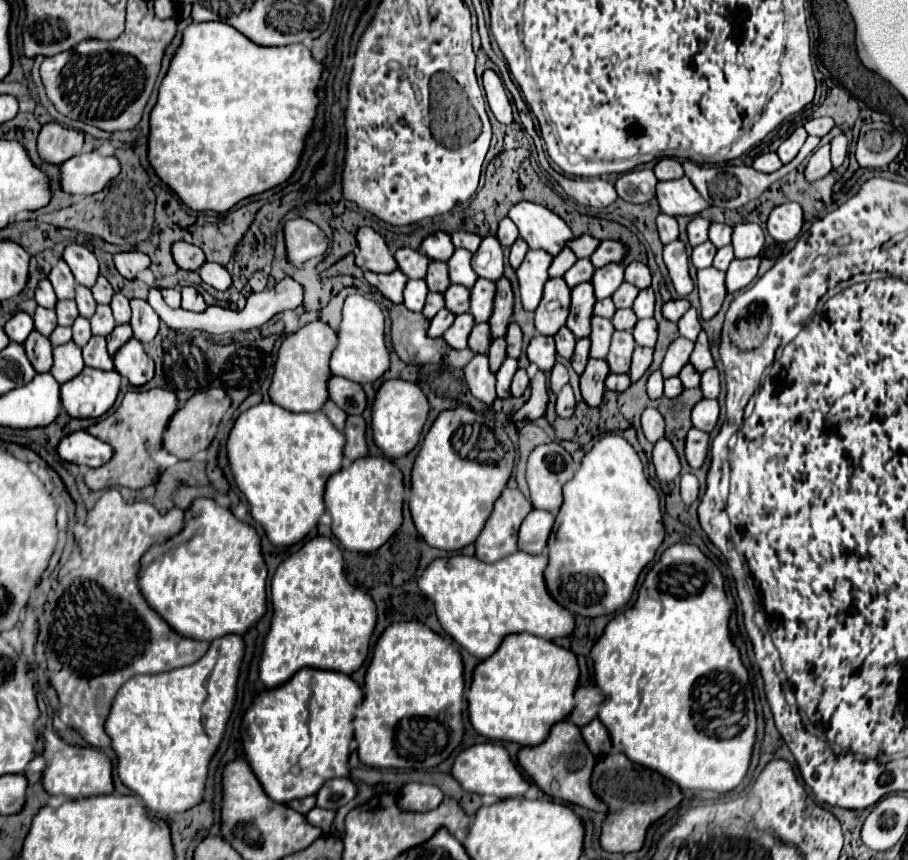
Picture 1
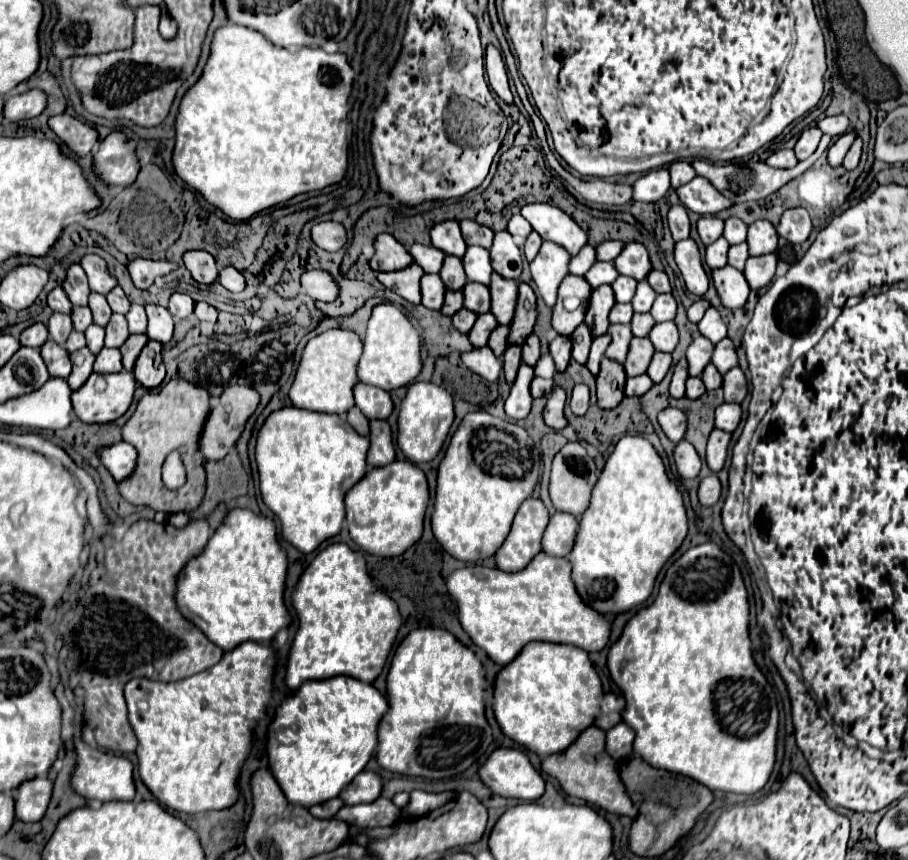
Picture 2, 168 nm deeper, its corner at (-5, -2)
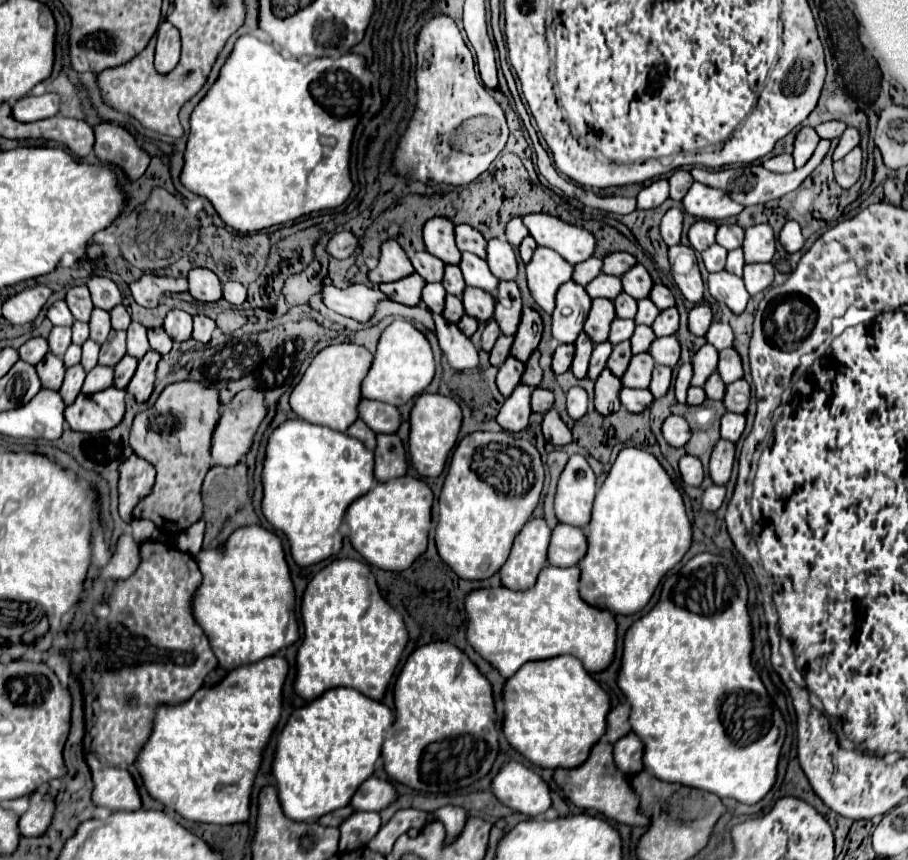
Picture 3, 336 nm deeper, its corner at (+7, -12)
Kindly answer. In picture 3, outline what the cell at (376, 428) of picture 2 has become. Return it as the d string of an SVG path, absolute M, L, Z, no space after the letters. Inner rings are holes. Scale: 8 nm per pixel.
M378 435L376 455L376 479L386 483L390 479L402 477L408 471L406 445L398 435Z

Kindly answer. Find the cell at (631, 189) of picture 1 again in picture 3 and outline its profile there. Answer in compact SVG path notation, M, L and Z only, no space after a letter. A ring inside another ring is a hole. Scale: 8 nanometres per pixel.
M658 179L652 185L644 187L638 193L638 209L652 209L662 205L668 199L668 181L666 179Z

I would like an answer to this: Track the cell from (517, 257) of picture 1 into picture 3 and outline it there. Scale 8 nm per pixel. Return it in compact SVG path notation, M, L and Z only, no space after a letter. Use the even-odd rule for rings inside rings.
M528 235L524 241L522 241L522 245L520 245L520 257L522 257L522 261L524 263L528 263L530 259L532 259L532 255L534 255L534 249L536 249L538 245L536 245L536 241Z

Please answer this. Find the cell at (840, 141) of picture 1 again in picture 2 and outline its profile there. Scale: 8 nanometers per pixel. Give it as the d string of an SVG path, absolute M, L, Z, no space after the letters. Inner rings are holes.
M856 137L854 143L852 143L852 147L848 149L848 153L846 153L846 157L844 157L844 163L842 163L844 169L848 169L848 171L856 169L858 161L860 161L860 155L862 155L862 139Z

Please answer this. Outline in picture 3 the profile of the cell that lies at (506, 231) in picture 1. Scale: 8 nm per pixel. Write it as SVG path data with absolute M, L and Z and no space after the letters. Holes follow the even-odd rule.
M514 217L514 219L508 223L508 227L506 227L506 239L508 239L508 243L518 251L520 241L522 241L526 235L528 235L528 229L526 229L526 225L522 223L522 217Z

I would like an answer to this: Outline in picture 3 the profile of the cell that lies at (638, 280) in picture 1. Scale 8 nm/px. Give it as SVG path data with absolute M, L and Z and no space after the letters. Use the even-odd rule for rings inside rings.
M654 285L652 293L650 293L650 299L654 301L654 305L658 309L668 309L668 307L676 305L676 299L674 299L674 295L670 293L670 289L666 285Z

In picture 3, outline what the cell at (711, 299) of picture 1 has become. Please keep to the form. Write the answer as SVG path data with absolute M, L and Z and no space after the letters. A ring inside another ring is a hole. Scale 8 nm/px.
M728 271L710 273L708 289L710 289L710 295L716 301L726 303L734 313L742 313L746 309L748 299L750 299L748 291L744 289L742 277L734 275L734 273L728 273Z

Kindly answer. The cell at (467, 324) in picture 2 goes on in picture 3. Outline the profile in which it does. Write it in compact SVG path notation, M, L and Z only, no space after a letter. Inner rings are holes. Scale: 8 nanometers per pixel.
M464 315L464 317L462 317L462 321L458 323L458 327L460 327L460 331L462 331L466 337L472 337L472 335L476 333L476 329L478 329L478 321L476 321L474 317Z

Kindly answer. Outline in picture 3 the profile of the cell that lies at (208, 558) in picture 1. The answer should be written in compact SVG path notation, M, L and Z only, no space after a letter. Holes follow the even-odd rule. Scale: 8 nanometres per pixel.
M250 525L236 529L226 547L220 549L202 549L195 557L200 571L204 573L204 581L194 597L194 617L204 633L210 637L212 649L220 661L220 667L232 671L240 665L256 663L264 657L276 655L280 649L290 647L300 639L298 619L296 619L296 595L294 583L290 579L290 567L284 557L282 539L260 525Z

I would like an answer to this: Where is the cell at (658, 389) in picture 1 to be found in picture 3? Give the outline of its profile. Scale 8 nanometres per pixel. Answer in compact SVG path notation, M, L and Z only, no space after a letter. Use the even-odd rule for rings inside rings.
M684 363L678 369L678 377L674 383L674 393L676 393L678 403L686 403L686 393L688 393L690 381L692 381L692 363Z

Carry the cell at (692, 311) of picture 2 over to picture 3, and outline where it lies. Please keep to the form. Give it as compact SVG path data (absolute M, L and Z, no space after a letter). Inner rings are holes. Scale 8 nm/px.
M696 305L688 315L688 325L694 335L704 337L708 333L708 325L712 325L712 311L708 305Z

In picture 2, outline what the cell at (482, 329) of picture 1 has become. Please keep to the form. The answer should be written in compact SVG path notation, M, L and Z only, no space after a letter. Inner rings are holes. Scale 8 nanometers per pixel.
M498 325L496 331L492 331L492 335L488 339L488 347L494 351L496 357L500 357L504 353L504 349L508 347L506 337L508 337L508 327L506 325Z

